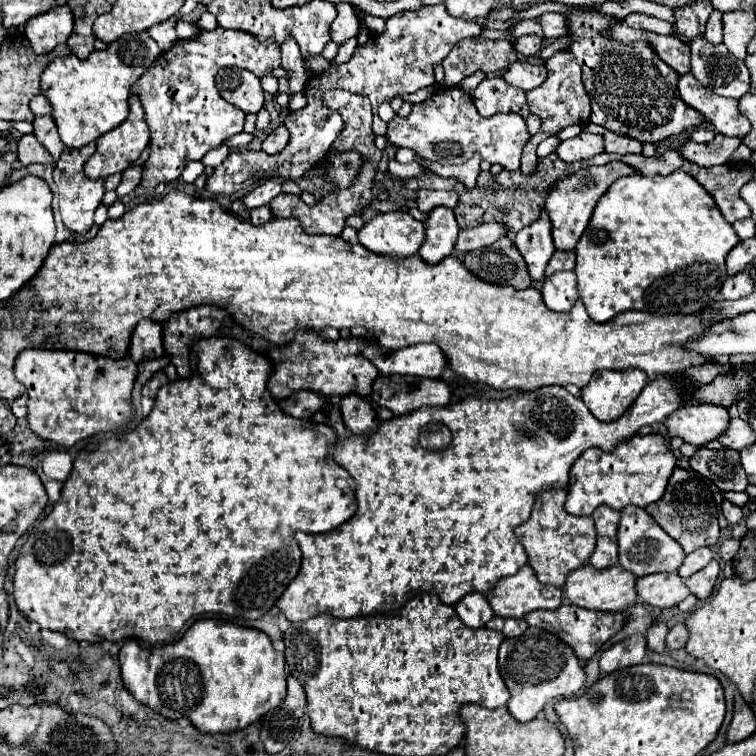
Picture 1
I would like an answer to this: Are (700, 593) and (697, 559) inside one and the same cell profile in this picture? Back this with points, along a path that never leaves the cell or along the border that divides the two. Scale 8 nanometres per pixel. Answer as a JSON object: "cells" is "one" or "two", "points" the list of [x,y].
{"cells":"two","points":[[685,580],[691,577],[691,575],[697,573],[697,571],[702,571],[715,557],[717,557]]}

